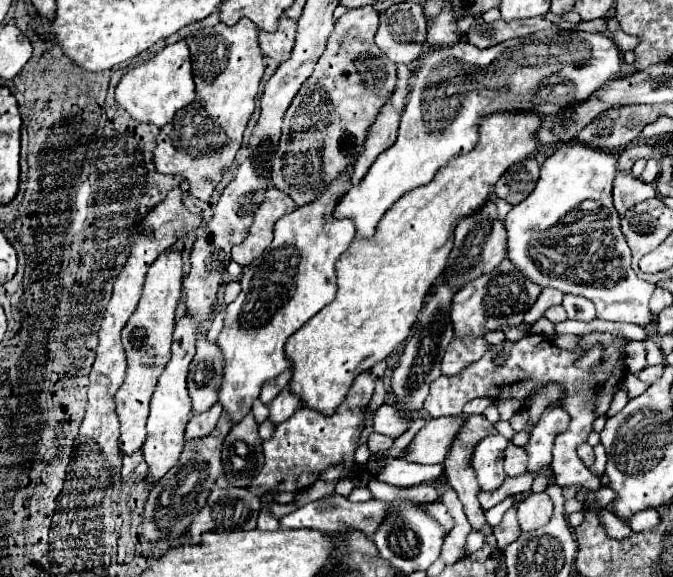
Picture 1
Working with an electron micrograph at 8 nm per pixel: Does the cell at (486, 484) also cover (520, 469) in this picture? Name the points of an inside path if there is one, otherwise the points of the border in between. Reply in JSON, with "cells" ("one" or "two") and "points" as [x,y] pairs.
{"cells":"two","points":[[505,476],[503,458],[506,447],[508,447],[508,445],[511,442]]}

